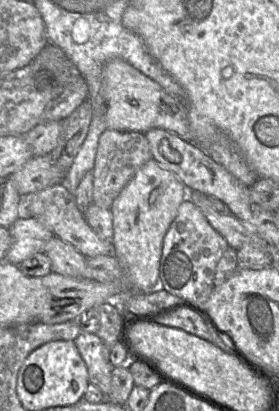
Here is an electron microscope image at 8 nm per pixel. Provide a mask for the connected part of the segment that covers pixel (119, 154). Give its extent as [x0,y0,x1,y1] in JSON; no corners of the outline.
[93,128,152,209]

